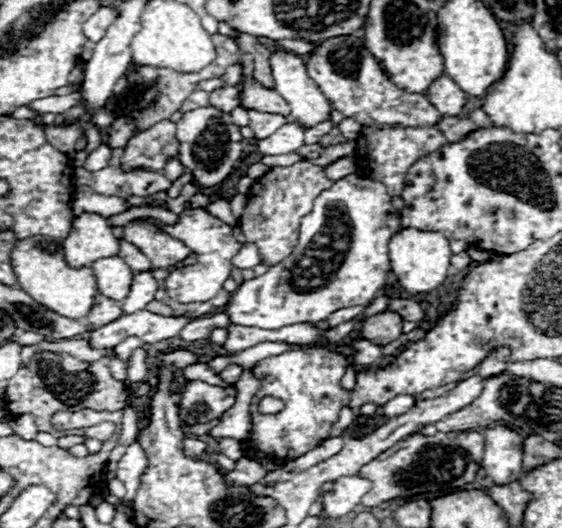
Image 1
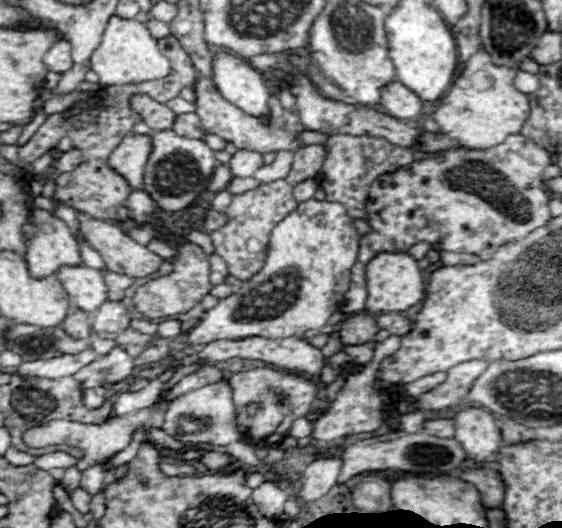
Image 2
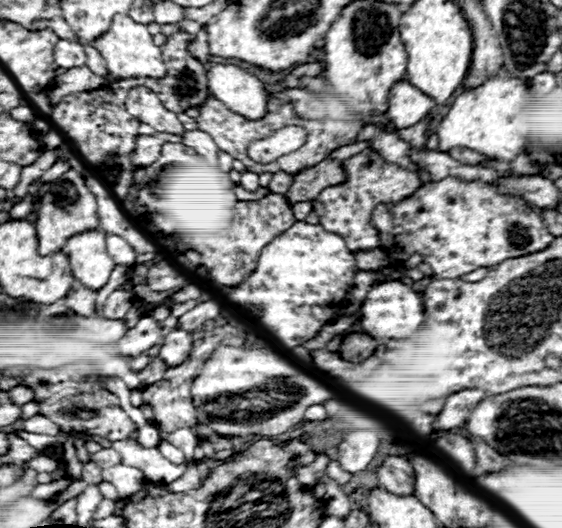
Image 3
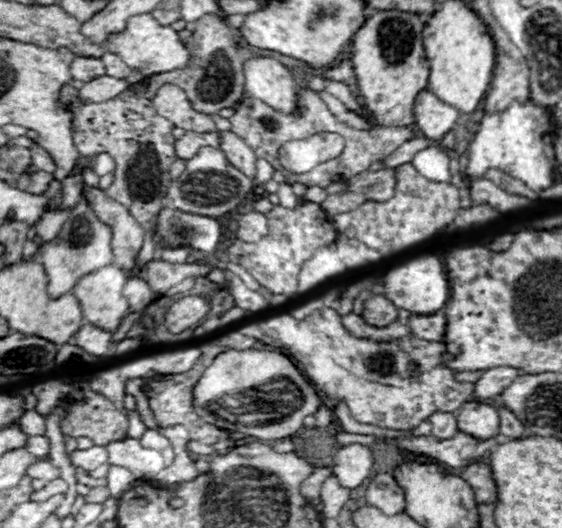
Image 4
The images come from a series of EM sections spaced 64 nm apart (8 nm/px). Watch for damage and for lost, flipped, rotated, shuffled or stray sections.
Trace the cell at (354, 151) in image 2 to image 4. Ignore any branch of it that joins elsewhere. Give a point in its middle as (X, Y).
(404, 233)

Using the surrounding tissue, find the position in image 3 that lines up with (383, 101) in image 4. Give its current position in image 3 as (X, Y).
(353, 88)

